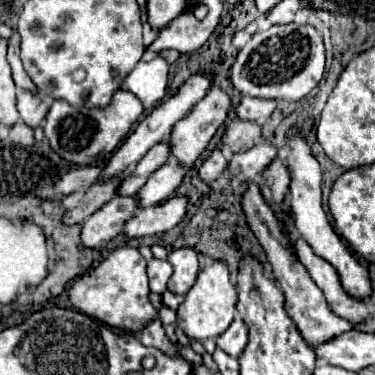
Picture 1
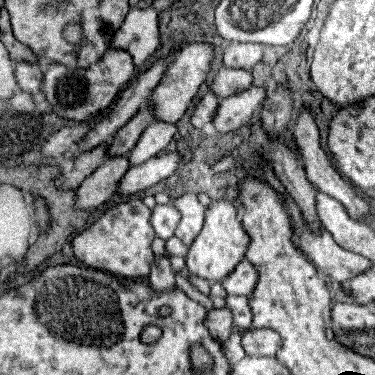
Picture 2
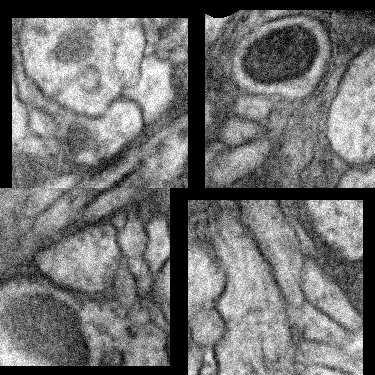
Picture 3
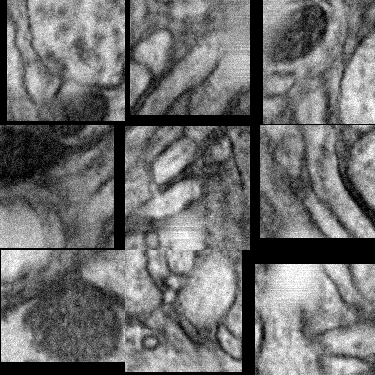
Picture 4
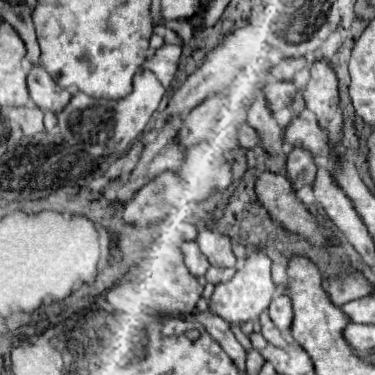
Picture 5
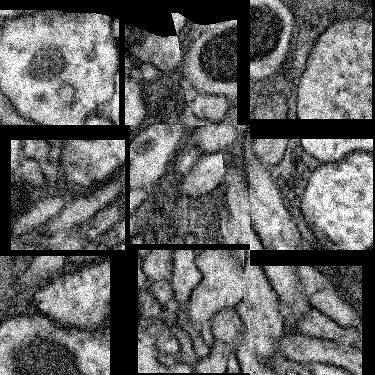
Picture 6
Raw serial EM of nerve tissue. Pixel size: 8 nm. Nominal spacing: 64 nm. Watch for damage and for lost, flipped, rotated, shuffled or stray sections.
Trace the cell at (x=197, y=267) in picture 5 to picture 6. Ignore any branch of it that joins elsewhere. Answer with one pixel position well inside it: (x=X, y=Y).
(x=158, y=264)

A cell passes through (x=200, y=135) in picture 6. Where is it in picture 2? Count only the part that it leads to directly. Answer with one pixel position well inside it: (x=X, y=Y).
(x=229, y=82)

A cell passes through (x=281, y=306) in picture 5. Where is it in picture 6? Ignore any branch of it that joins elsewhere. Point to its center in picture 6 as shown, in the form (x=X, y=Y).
(x=227, y=327)

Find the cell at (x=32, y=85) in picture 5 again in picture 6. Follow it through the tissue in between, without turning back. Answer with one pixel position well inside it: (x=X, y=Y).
(x=35, y=149)

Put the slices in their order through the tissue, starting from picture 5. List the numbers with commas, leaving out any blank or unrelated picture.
5, 4, 1, 2, 3, 6

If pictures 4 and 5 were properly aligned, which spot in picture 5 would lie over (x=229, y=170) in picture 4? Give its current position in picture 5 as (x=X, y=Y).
(x=255, y=156)

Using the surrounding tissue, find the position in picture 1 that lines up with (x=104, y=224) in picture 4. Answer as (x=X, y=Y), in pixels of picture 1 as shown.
(x=108, y=242)

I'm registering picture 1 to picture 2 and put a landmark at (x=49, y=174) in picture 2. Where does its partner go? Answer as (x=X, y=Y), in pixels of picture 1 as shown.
(x=48, y=214)

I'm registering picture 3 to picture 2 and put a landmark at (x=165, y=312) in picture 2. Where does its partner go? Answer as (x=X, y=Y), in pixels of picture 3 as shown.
(x=127, y=337)

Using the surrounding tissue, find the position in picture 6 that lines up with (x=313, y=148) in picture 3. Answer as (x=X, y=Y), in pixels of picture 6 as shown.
(x=283, y=146)

